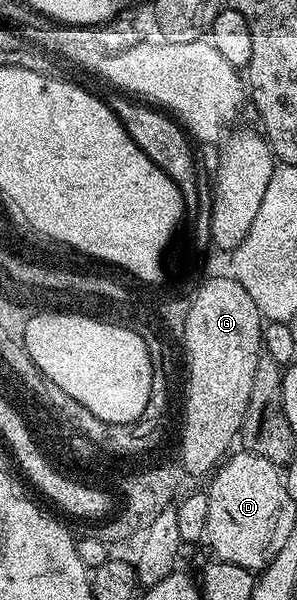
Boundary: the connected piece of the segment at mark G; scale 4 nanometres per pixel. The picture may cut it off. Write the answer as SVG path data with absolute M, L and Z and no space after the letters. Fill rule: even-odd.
M211 275L207 279L209 283L199 293L199 297L196 297L190 321L187 321L187 341L191 341L191 405L188 406L188 433L181 442L180 459L184 463L184 471L188 478L206 478L232 452L231 444L234 441L236 444L240 436L245 411L249 407L253 371L257 371L257 363L264 352L265 321L257 303L253 303L249 291L245 291L245 287L241 287L241 283L231 275Z

